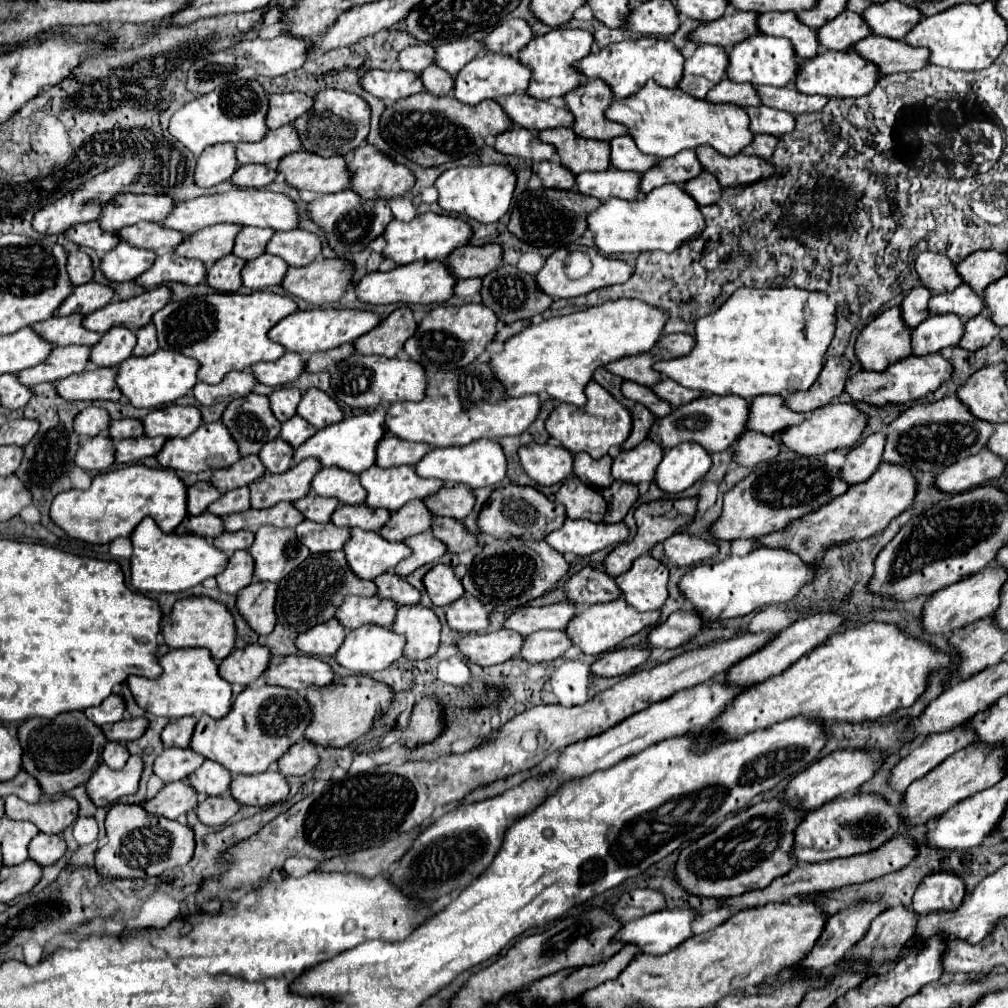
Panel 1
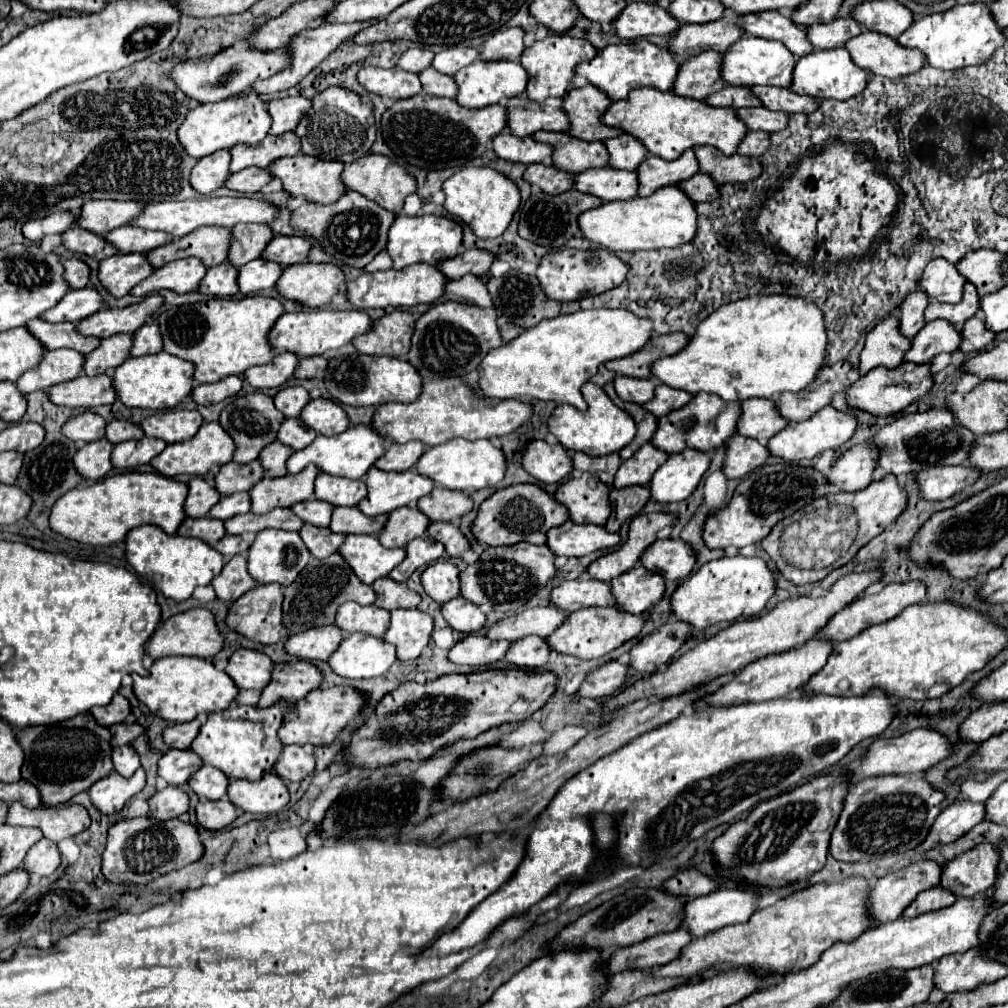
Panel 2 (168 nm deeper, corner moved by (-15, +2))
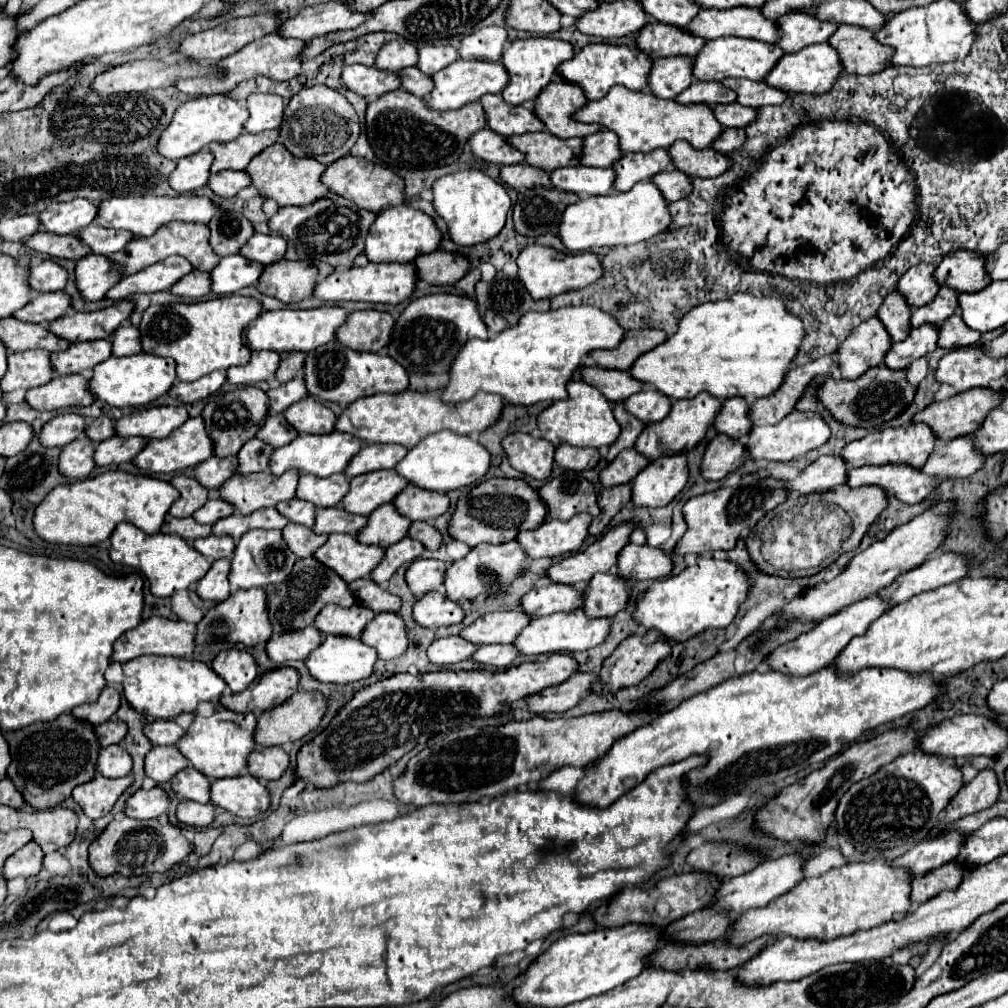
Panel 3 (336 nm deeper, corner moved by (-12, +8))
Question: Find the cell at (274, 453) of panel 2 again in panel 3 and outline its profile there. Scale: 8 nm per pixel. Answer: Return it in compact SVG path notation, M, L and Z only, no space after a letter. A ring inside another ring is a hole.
M247 440L237 452L237 474L253 474L267 470L271 452L273 448L269 448L269 444L261 444L261 440Z

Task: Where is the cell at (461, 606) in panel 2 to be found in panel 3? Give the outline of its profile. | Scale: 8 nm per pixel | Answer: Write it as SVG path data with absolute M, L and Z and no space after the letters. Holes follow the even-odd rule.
M435 588L433 592L427 592L413 604L413 618L417 624L425 628L437 628L437 626L451 626L459 624L463 620L463 610L457 602L449 600L443 592L443 588Z

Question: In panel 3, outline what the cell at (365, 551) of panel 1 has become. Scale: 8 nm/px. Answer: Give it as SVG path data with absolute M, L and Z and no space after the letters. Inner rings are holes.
M333 534L313 554L329 570L337 572L345 582L367 578L367 574L381 562L383 548L359 544L353 534Z

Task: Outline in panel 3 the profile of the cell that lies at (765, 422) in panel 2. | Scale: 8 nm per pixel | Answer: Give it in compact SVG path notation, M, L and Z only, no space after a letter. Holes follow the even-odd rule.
M735 396L735 398L723 400L723 406L717 412L713 422L713 428L717 434L725 434L733 440L745 442L745 436L749 436L751 426L753 422L749 420L749 404L743 398Z

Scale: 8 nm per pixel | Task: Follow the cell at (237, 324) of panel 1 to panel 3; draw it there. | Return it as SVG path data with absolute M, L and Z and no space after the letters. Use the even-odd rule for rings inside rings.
M223 296L207 302L179 302L169 306L149 306L139 324L141 348L145 354L169 356L177 364L177 378L193 382L201 376L241 366L249 360L251 350L243 344L243 328L261 314L261 304L255 298Z

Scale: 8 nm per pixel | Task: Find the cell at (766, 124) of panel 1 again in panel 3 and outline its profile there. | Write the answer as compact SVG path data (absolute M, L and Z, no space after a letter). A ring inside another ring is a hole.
M737 102L713 104L711 110L723 128L745 128L745 124L749 124L749 120L757 116L755 108L745 108Z

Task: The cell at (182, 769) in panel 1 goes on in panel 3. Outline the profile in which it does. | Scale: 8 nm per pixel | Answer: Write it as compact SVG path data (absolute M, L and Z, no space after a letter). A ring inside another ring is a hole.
M155 746L145 756L145 774L153 778L157 784L169 782L173 774L187 768L189 762L183 760L183 756L177 752L175 746Z

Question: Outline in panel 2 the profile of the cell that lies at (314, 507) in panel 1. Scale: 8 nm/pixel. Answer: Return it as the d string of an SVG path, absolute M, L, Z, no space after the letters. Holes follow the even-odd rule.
M304 500L296 506L292 506L294 514L300 516L304 522L314 524L314 526L330 526L332 520L332 504L320 502L320 500Z

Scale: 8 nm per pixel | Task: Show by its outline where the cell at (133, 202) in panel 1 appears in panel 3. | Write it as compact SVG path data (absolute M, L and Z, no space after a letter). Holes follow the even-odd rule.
M71 200L51 204L39 214L41 228L51 234L77 234L81 228L89 226L97 216L97 208L89 200Z

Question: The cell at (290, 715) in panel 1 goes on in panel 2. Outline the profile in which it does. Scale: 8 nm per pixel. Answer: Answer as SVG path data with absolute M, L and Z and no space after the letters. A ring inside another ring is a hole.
M280 700L270 708L232 706L224 712L208 714L206 724L200 728L200 734L190 748L204 760L204 764L220 768L228 778L260 780L274 768L284 750L284 744L278 738L278 728L290 710L292 704L288 700Z

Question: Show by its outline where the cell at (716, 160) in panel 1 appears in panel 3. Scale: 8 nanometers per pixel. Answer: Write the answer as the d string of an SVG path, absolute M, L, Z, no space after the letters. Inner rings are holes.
M685 142L671 144L667 152L671 156L673 166L687 174L689 178L717 178L733 164L725 154L713 152L711 148L697 150Z

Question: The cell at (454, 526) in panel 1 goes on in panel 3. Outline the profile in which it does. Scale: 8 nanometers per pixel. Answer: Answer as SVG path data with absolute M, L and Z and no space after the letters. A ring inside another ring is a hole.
M413 522L409 526L407 536L419 540L427 550L437 550L441 546L441 534L431 524L425 522Z

